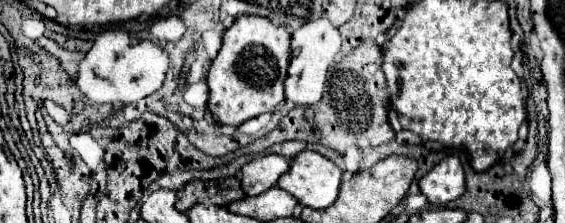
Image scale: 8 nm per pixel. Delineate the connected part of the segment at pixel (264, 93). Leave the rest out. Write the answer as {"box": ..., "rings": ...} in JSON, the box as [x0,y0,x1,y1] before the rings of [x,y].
{"box":[207,16,291,126],"rings":[[[241,16],[233,22],[233,26],[225,32],[223,36],[223,46],[217,54],[217,58],[213,60],[211,68],[209,68],[209,76],[207,76],[207,84],[209,84],[209,112],[213,114],[213,118],[223,124],[223,126],[241,126],[245,120],[251,120],[259,114],[265,112],[273,112],[277,108],[279,102],[283,102],[285,94],[283,94],[283,82],[287,78],[287,66],[289,66],[289,40],[291,34],[285,26],[275,26],[269,18],[263,16]]]}

